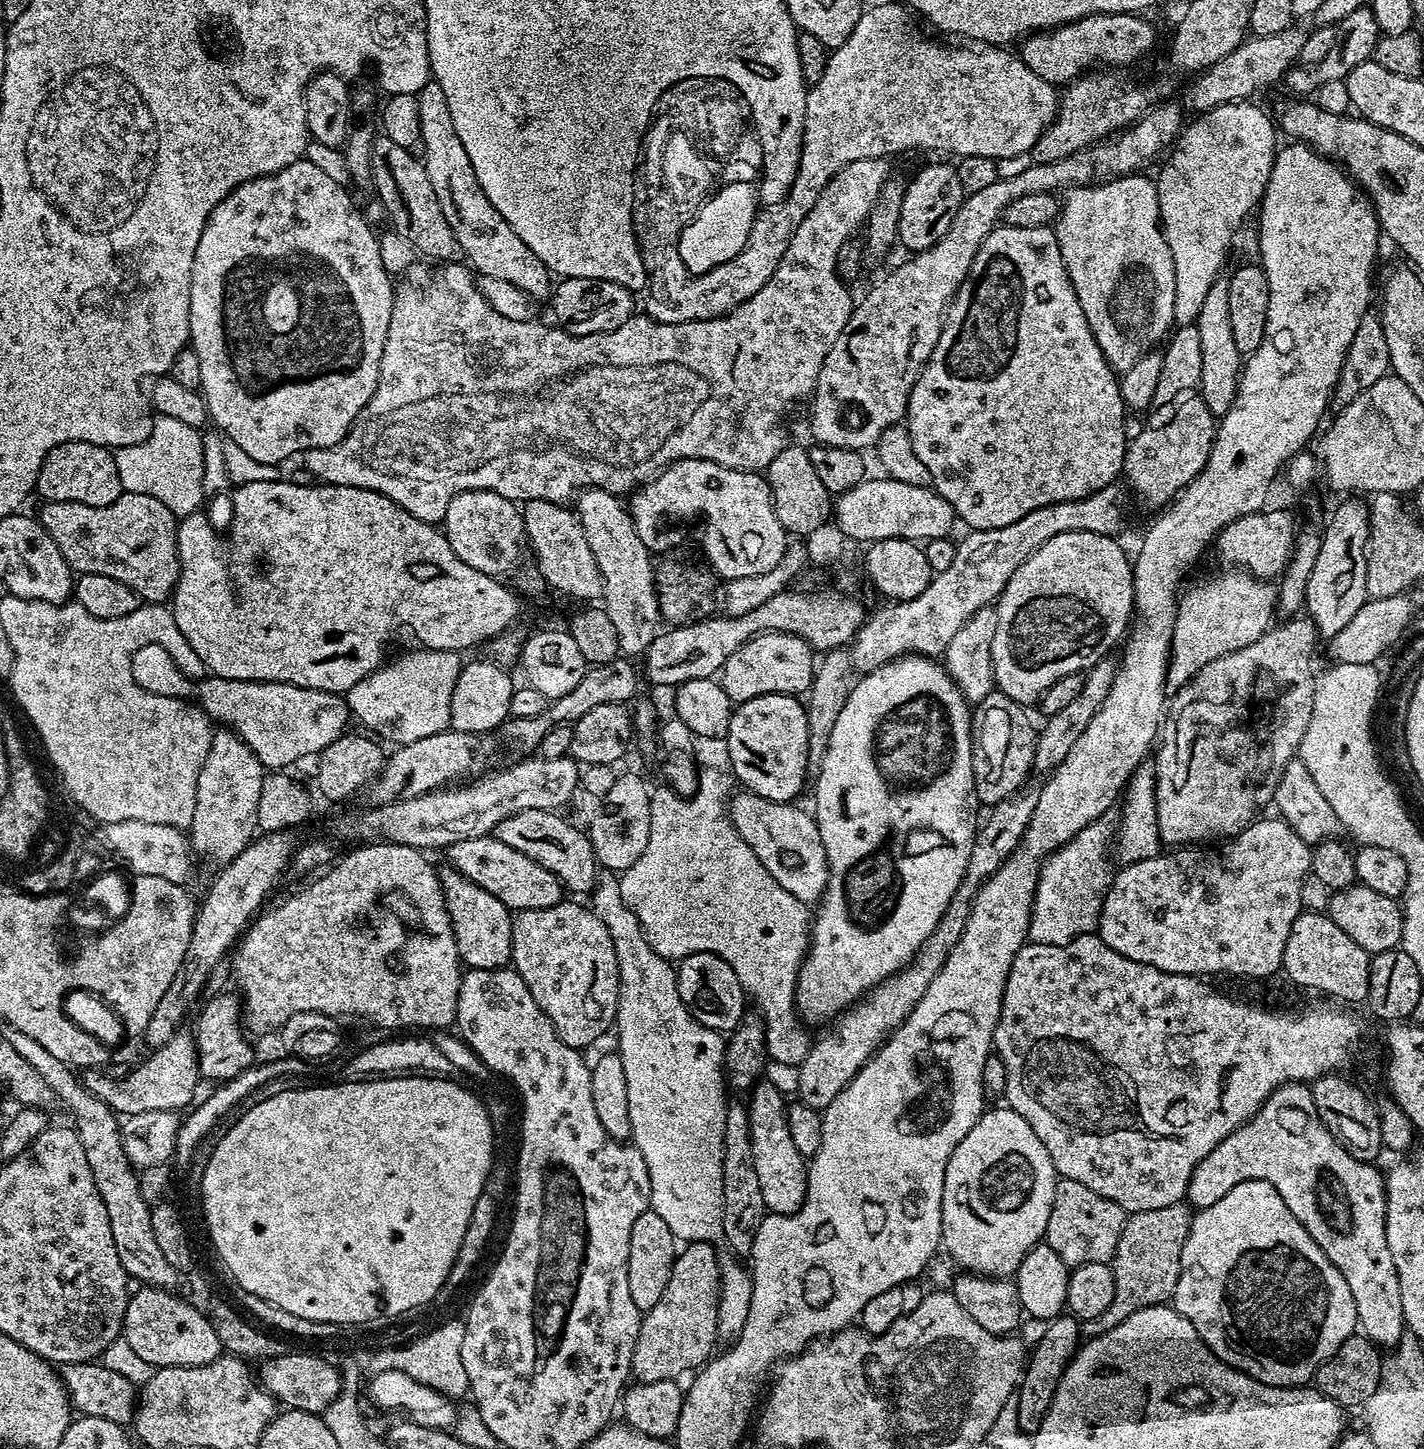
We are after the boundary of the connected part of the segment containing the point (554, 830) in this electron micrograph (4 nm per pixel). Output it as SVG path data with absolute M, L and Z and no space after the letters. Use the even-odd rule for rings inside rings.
M522 810L498 822L494 834L502 842L506 842L506 846L522 850L526 858L534 858L538 866L546 866L546 870L555 874L569 893L591 893L598 873L598 861L592 849L592 841L588 839L587 831L579 832L570 821L563 820L560 815L556 810Z

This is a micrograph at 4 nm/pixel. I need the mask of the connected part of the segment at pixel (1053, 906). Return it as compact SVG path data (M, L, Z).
M1101 818L1086 826L1069 844L1063 844L1044 861L1036 887L1036 900L1032 903L1032 921L1028 927L1031 943L1062 946L1075 936L1087 936L1097 931L1100 908L1110 887L1108 856L1110 860L1114 828L1106 821Z

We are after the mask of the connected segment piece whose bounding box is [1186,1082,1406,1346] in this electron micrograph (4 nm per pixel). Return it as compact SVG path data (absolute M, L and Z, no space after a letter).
M1289 1082L1276 1088L1247 1124L1218 1142L1218 1146L1214 1146L1214 1150L1210 1150L1210 1154L1196 1164L1188 1183L1186 1200L1193 1209L1199 1210L1214 1206L1214 1202L1218 1202L1226 1190L1234 1190L1238 1182L1270 1182L1270 1186L1282 1194L1282 1202L1286 1202L1290 1214L1294 1214L1294 1218L1306 1226L1310 1238L1318 1242L1326 1258L1330 1258L1342 1278L1346 1278L1346 1286L1350 1286L1350 1294L1354 1294L1356 1319L1363 1335L1377 1346L1395 1346L1406 1335L1406 1325L1402 1314L1402 1294L1398 1290L1398 1274L1394 1270L1394 1258L1390 1258L1390 1246L1386 1242L1384 1229L1386 1176L1376 1166L1375 1163L1351 1156L1336 1136L1330 1134L1322 1118L1318 1118L1312 1089L1307 1083Z

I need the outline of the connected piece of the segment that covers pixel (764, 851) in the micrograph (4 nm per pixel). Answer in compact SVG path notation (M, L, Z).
M740 790L729 803L728 815L738 834L742 834L746 846L758 854L758 862L774 874L778 886L782 886L782 890L790 890L794 898L812 906L823 897L828 887L828 859L815 815L811 811L803 812L796 806L792 802L774 802L770 798Z

